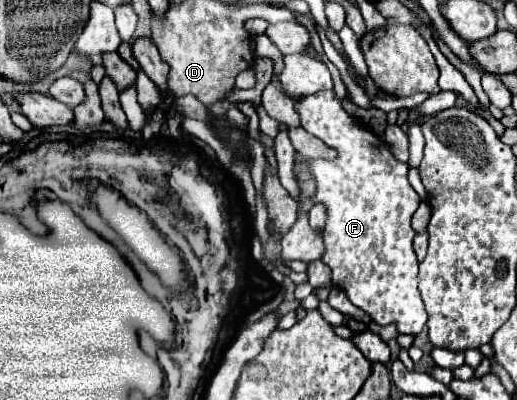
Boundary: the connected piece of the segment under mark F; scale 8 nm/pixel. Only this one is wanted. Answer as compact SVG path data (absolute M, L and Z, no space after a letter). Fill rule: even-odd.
M320 90L318 94L304 96L294 100L294 110L300 116L300 124L306 132L320 138L328 148L336 150L336 158L306 158L306 170L316 182L316 192L312 196L312 204L322 204L326 208L326 226L322 230L324 254L322 262L332 270L332 284L344 290L346 298L362 308L374 324L388 326L396 324L398 334L420 334L426 324L426 310L418 292L418 260L412 250L414 230L410 220L420 204L420 196L408 182L408 166L398 162L384 140L362 128L340 104L334 90Z

